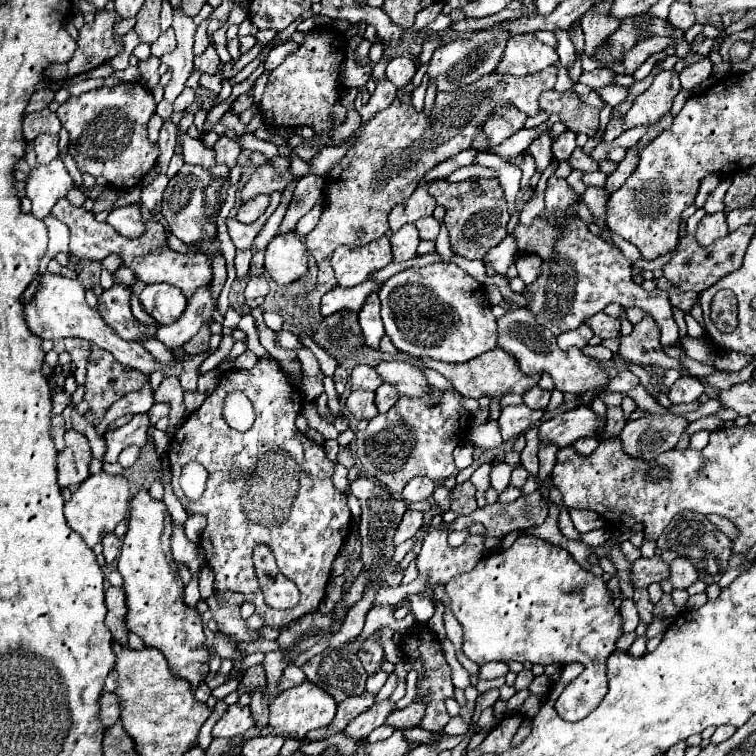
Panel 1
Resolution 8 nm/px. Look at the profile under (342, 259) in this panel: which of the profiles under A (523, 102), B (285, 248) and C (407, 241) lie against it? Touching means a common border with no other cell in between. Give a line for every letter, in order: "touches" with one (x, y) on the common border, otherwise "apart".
A: touches (355, 247)
B: apart
C: touches (391, 249)

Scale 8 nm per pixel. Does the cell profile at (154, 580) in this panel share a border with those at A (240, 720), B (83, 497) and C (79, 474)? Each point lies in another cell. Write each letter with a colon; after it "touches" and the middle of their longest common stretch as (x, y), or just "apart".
A: apart
B: touches (128, 506)
C: apart

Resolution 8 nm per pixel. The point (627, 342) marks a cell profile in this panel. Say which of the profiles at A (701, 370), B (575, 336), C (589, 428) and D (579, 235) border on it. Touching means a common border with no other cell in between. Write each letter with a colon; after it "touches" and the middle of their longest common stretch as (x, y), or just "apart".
A: touches (685, 366)
B: apart
C: apart
D: touches (658, 328)

